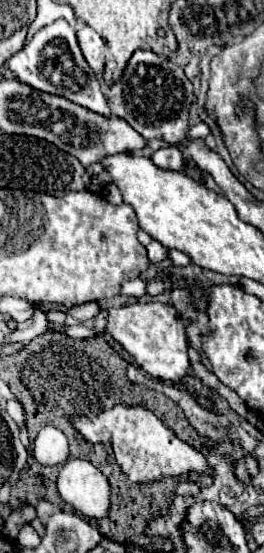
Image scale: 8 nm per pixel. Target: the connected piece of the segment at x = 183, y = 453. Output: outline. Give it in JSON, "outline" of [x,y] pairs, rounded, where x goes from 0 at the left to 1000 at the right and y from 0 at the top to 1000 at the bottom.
{"outline":[[[428,734],[360,756],[277,756],[277,770],[314,785],[322,796],[367,803],[420,803],[443,839],[489,861],[496,872],[580,872],[617,861],[678,861],[701,854],[799,854],[784,828],[678,796],[580,745],[534,734]]]}

